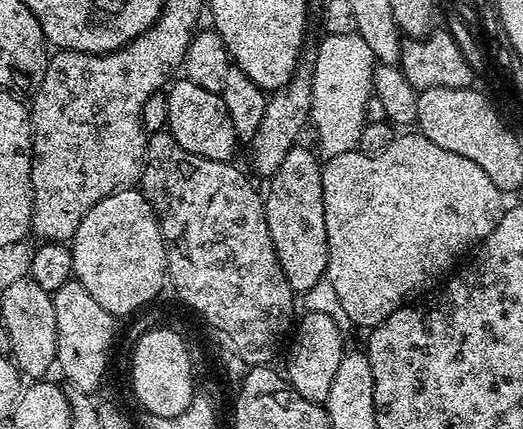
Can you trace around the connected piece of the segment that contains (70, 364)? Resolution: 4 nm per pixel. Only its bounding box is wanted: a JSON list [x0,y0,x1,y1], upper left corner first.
[52,280,117,395]

